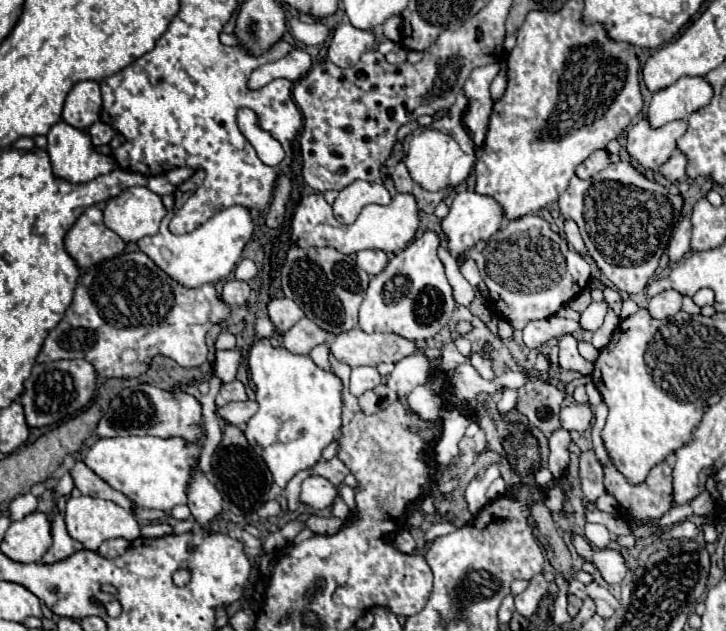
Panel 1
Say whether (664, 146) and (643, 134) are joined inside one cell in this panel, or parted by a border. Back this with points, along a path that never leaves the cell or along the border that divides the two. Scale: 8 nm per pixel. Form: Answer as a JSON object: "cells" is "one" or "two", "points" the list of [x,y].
{"cells":"one","points":[[654,137]]}

